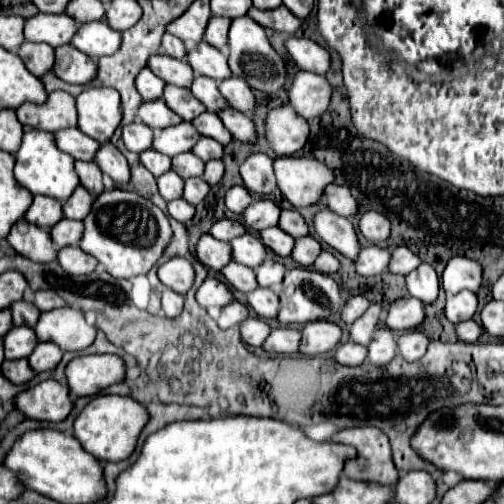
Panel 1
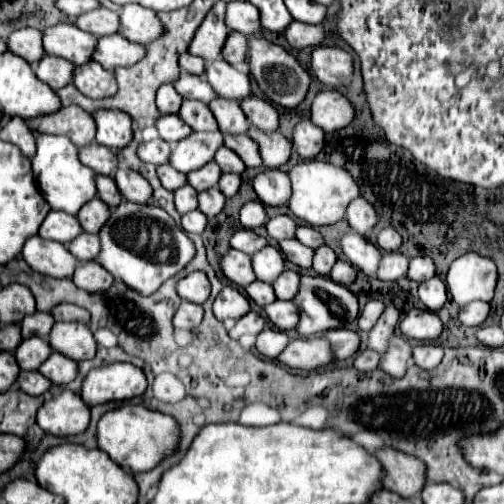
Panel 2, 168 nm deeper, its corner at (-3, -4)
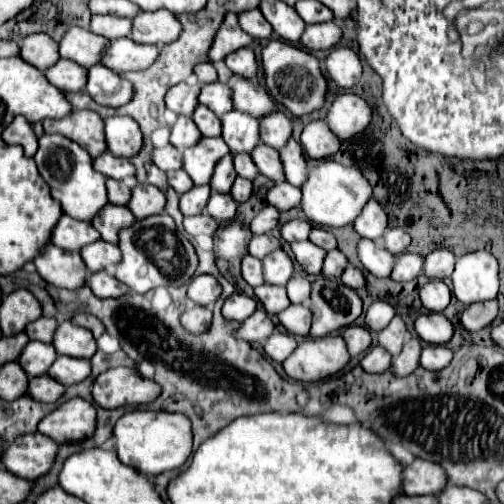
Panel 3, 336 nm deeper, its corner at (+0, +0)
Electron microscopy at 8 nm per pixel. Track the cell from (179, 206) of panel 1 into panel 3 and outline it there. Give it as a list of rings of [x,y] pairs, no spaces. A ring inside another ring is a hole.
[[[200,213],[200,215],[194,215],[194,217],[186,217],[184,219],[184,229],[196,237],[200,233],[206,233],[206,235],[214,235],[216,229],[218,229],[218,223],[216,219],[212,219],[208,213]]]

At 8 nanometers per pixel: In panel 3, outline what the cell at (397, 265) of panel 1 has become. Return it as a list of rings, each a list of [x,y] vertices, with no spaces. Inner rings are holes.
[[[436,249],[424,259],[424,275],[430,279],[446,279],[452,275],[456,255],[448,249]]]

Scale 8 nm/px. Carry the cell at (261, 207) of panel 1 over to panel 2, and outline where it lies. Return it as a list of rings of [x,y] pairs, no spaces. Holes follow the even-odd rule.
[[[277,215],[273,219],[269,219],[265,223],[265,229],[267,229],[267,235],[275,241],[281,241],[281,239],[289,239],[295,235],[295,227],[297,223],[289,217],[289,215]]]

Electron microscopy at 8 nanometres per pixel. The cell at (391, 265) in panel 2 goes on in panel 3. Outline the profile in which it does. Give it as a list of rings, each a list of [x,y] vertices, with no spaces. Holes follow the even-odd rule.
[[[402,253],[396,257],[396,265],[392,271],[392,279],[394,281],[412,281],[418,275],[422,275],[422,263],[424,257],[414,255],[414,253]]]

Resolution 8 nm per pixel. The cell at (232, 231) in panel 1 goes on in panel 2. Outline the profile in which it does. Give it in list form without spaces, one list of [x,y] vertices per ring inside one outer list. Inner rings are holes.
[[[241,229],[241,231],[235,231],[229,239],[229,245],[247,253],[247,255],[253,255],[255,251],[263,249],[267,245],[267,239],[255,235],[251,229]]]

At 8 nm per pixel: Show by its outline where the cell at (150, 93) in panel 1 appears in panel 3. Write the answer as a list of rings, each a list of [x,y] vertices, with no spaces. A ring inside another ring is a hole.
[[[178,83],[178,85],[168,89],[166,107],[170,111],[174,111],[176,115],[192,117],[192,109],[196,109],[196,105],[198,105],[198,101],[196,101],[198,95],[200,95],[200,85],[192,87],[186,83]]]

